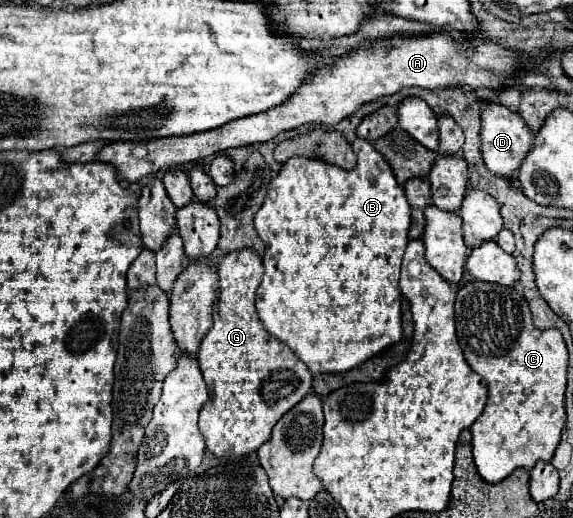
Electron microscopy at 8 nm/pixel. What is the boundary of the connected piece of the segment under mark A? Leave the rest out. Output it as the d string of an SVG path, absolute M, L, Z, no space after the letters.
M430 33L418 37L394 37L390 41L390 49L380 43L372 47L360 47L354 55L346 55L332 63L324 73L316 73L310 81L306 81L294 95L292 101L280 105L276 109L268 109L264 113L256 113L252 117L240 117L236 121L228 121L220 129L210 129L208 133L192 133L192 137L162 137L148 141L112 141L106 143L96 161L110 163L118 171L118 175L136 183L142 177L158 173L160 169L180 167L184 163L202 161L208 155L220 153L230 147L242 147L250 143L272 141L276 135L288 129L296 129L306 123L318 125L336 125L344 117L350 117L360 105L372 101L376 97L394 95L406 87L448 87L448 85L468 85L472 89L488 87L496 89L506 85L506 79L518 67L518 53L500 45L472 45L472 43L452 43L448 33Z

